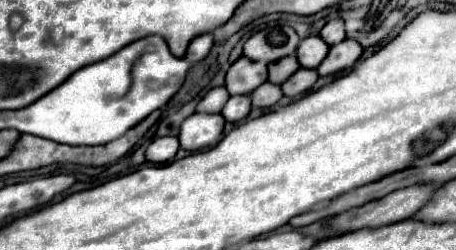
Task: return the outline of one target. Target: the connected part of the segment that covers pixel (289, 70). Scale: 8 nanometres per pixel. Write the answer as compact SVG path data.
M286 56L274 64L268 66L268 82L272 84L284 84L284 80L288 80L296 70L300 68L296 56Z

